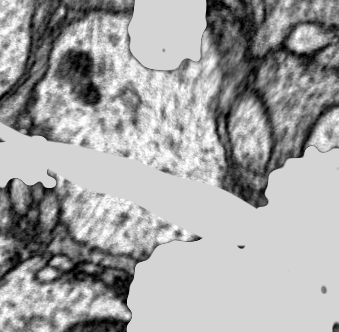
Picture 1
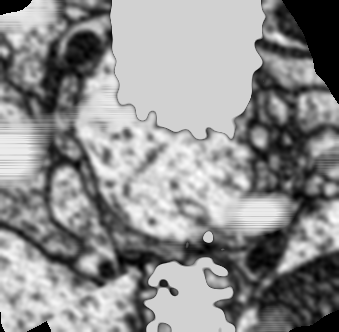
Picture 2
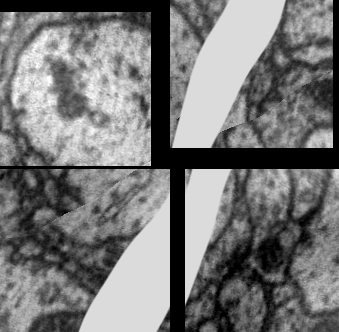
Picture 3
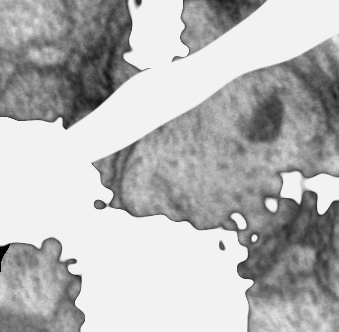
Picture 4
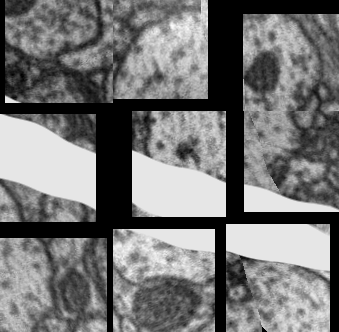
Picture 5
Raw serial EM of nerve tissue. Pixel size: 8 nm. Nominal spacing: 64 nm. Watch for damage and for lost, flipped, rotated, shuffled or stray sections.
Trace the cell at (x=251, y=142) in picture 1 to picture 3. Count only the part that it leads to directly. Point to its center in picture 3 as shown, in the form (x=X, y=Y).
(x=274, y=235)

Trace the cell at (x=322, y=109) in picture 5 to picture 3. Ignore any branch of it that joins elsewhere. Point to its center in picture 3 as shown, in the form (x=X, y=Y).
(x=7, y=153)

